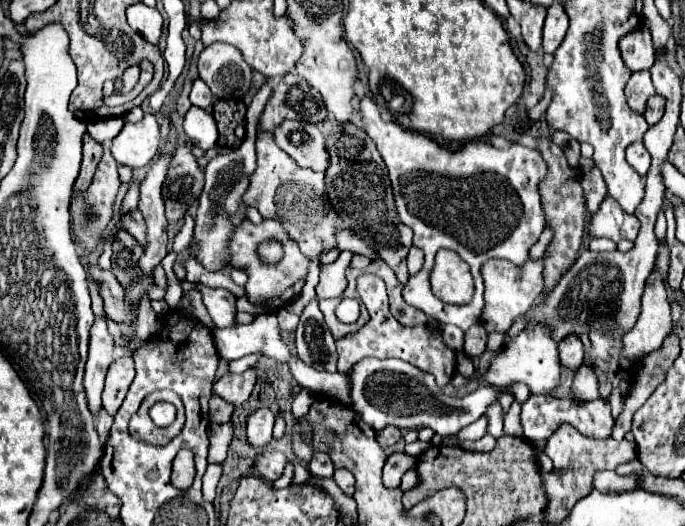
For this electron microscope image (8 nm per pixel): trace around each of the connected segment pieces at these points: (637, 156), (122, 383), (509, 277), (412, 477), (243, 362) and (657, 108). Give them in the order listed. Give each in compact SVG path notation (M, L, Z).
M634 142L632 146L628 146L628 150L626 150L626 160L628 160L628 164L630 164L640 176L644 176L644 174L648 172L650 154L648 154L648 150L642 146L642 142Z
M120 358L112 362L108 376L106 376L106 386L102 392L102 406L104 410L114 416L116 410L120 408L120 402L124 400L124 394L128 392L128 386L132 384L134 378L134 362L132 358Z
M532 258L524 266L512 266L512 262L504 262L504 260L492 260L484 264L482 276L486 286L486 292L484 292L486 306L484 306L482 322L488 332L502 332L502 334L508 332L514 320L518 316L524 316L538 302L544 290L542 270L544 270L544 262L542 260L534 262Z
M410 468L410 470L402 476L402 484L400 484L400 488L406 492L406 490L416 488L418 482L420 482L420 478L418 478L418 474L416 474L416 468Z
M254 353L238 360L228 361L229 372L232 374L241 374L248 368L255 366L261 357L261 353Z
M654 94L654 96L648 100L648 104L646 104L644 118L646 118L646 122L648 122L650 126L654 126L654 124L658 124L658 120L662 118L662 114L664 114L664 98L660 98L658 94Z

